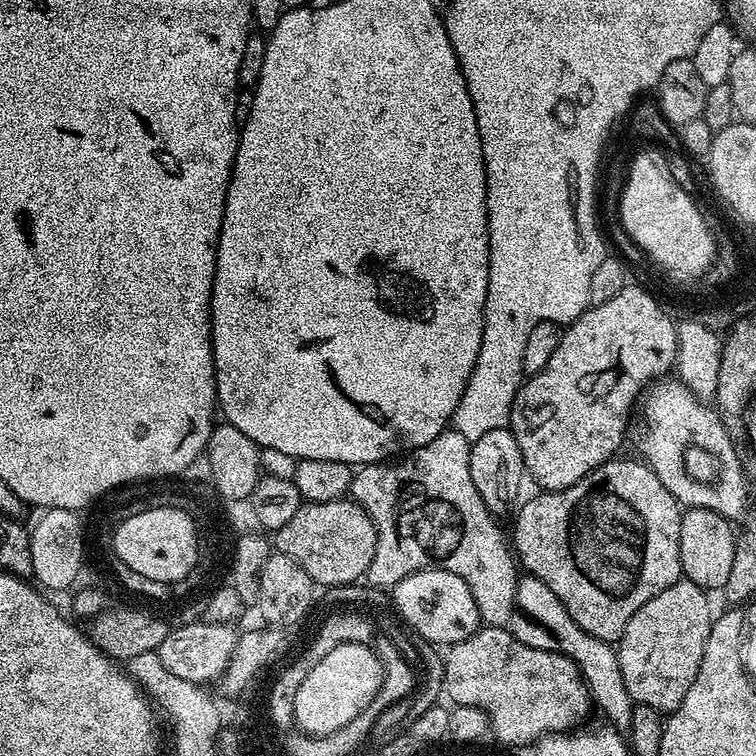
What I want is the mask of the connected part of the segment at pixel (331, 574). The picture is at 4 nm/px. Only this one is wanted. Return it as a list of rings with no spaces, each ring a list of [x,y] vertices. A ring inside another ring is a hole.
[[[351,498],[321,504],[301,503],[298,514],[274,534],[276,552],[286,554],[310,574],[313,585],[357,583],[367,573],[376,553],[376,527],[372,516]]]

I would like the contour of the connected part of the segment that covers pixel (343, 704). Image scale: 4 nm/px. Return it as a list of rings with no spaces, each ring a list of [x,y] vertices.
[[[346,643],[334,647],[302,681],[294,698],[295,727],[300,727],[302,733],[312,738],[340,730],[370,706],[383,678],[383,666],[372,646]]]

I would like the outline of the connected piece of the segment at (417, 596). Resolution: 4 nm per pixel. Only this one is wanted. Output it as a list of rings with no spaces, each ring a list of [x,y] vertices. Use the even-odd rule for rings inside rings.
[[[425,568],[400,579],[390,589],[390,600],[396,603],[403,620],[425,639],[424,642],[434,646],[449,648],[473,636],[482,626],[469,586],[458,574],[441,568]]]

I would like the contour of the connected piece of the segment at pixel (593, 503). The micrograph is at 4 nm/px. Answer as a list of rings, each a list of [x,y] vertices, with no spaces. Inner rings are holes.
[[[620,459],[607,460],[602,466],[598,466],[593,472],[586,474],[578,482],[574,482],[574,486],[564,488],[560,492],[541,491],[540,496],[530,497],[520,509],[515,509],[516,525],[513,526],[512,532],[510,528],[510,544],[523,571],[529,576],[541,579],[557,595],[558,601],[562,602],[562,606],[569,612],[570,618],[586,634],[609,642],[619,641],[620,635],[626,630],[626,622],[630,622],[630,618],[634,618],[638,609],[646,606],[646,602],[650,602],[650,598],[654,598],[654,594],[662,594],[662,590],[674,586],[682,576],[680,570],[681,505],[677,504],[675,498],[670,494],[670,490],[666,490],[666,486],[662,486],[662,482],[658,482],[658,478],[647,464],[639,459],[636,459],[637,461]]]

